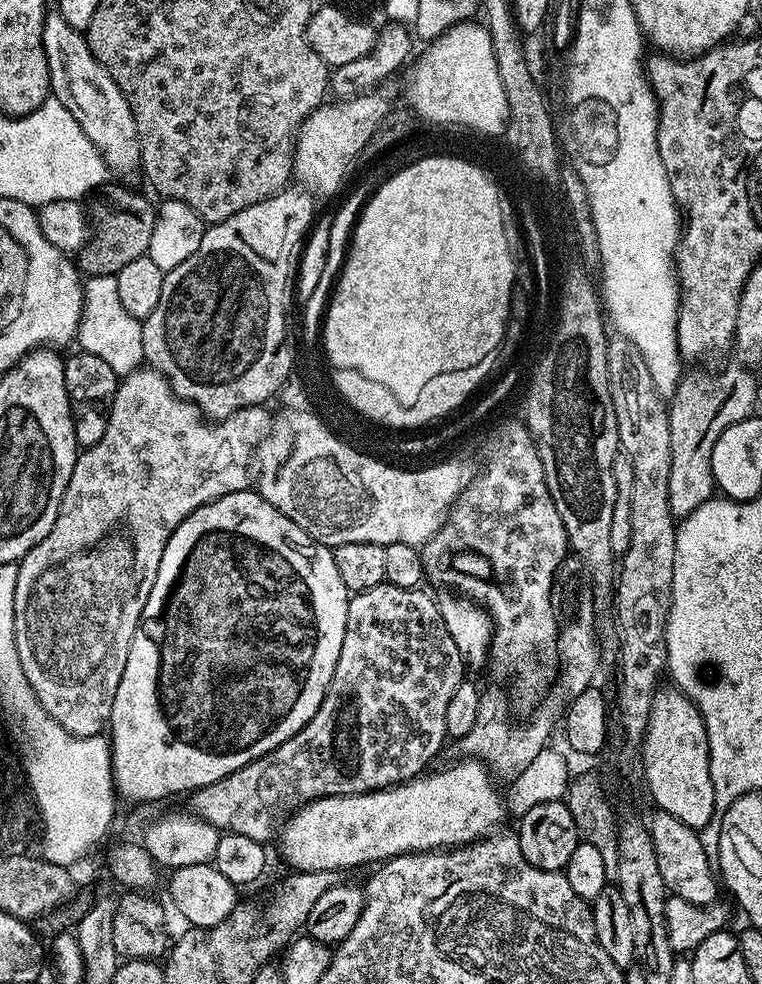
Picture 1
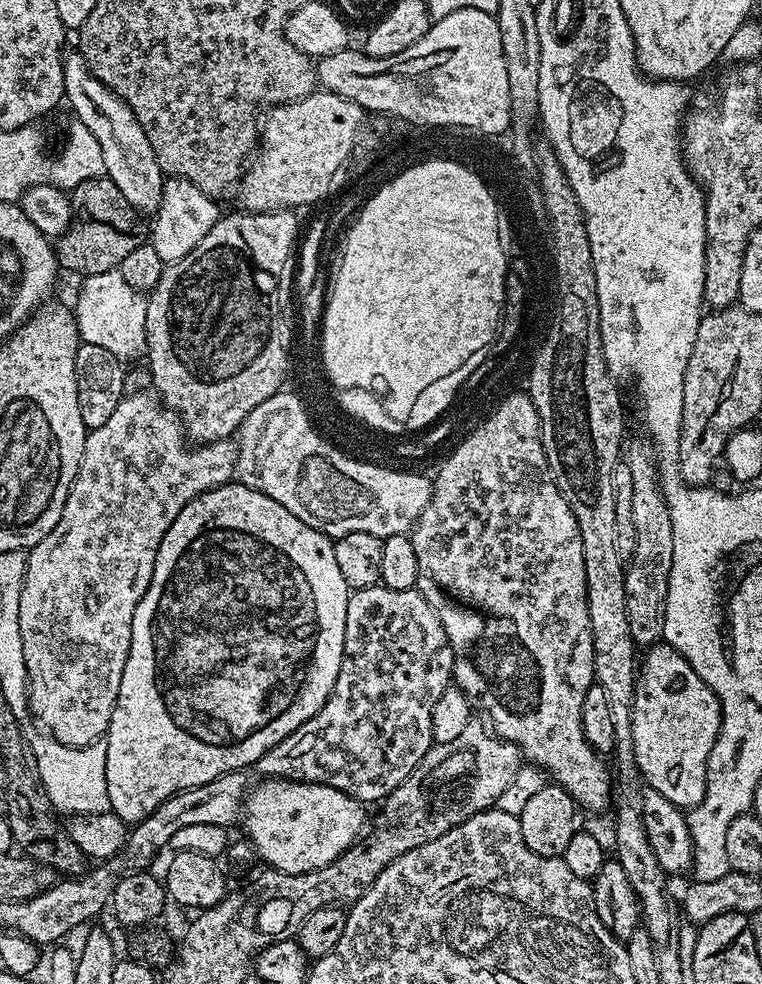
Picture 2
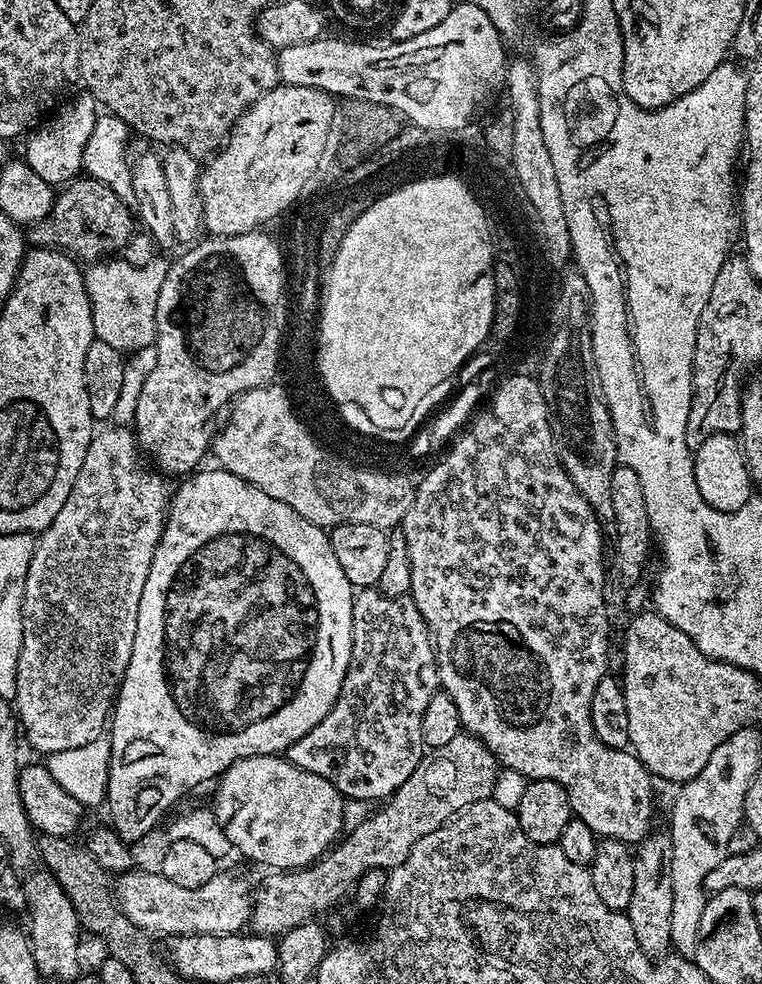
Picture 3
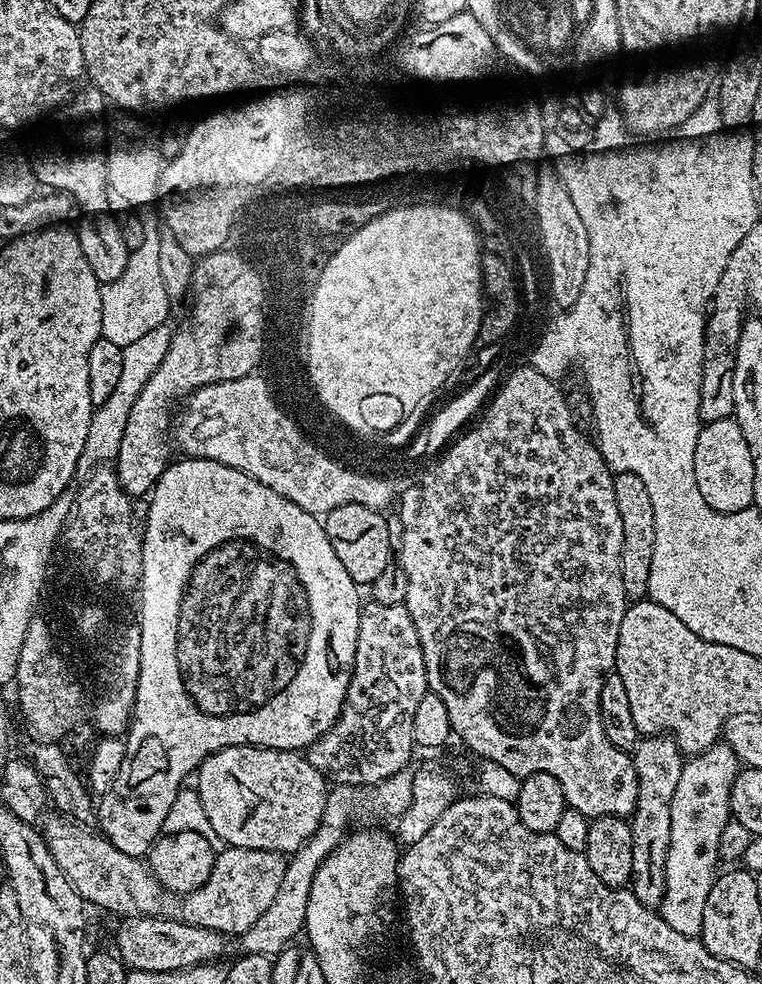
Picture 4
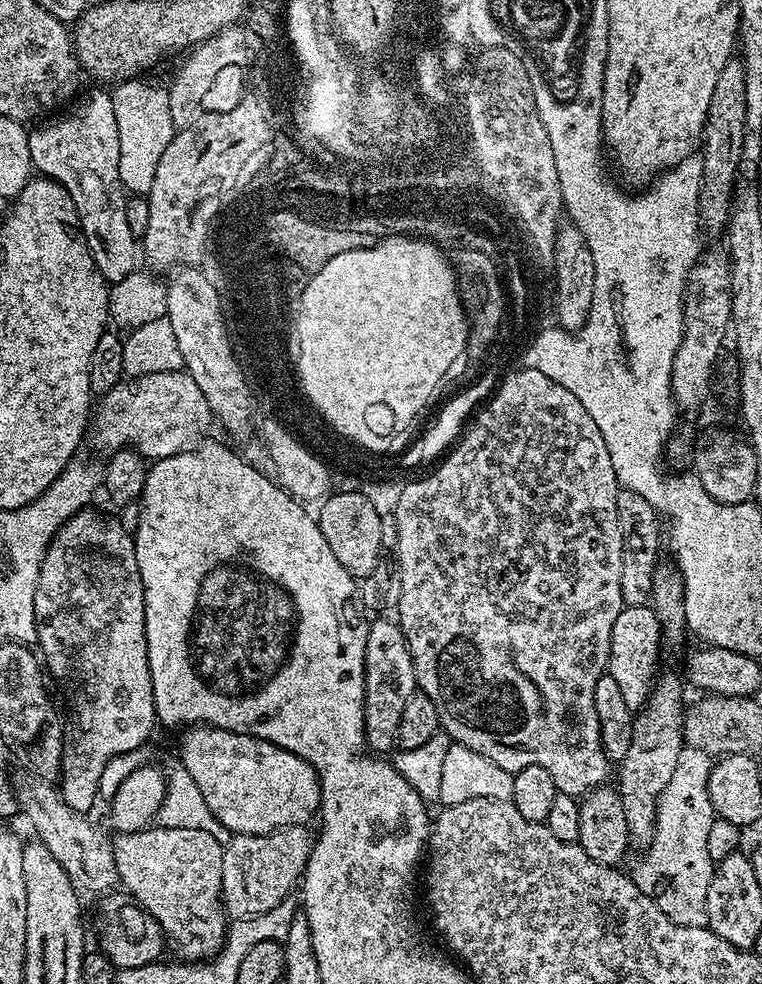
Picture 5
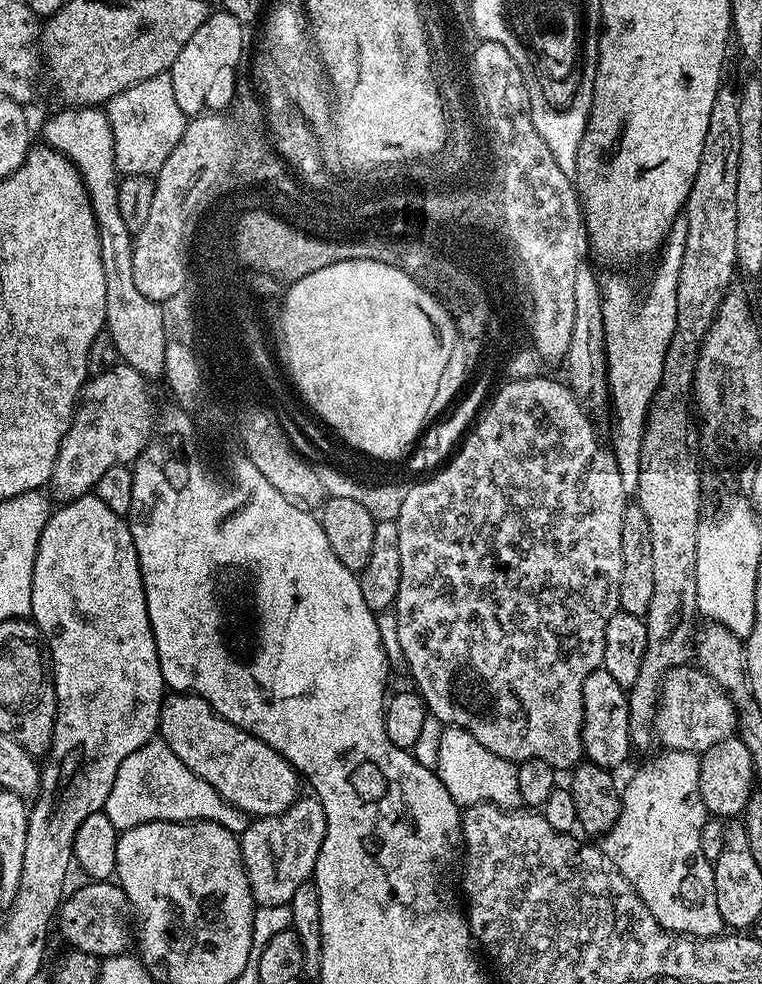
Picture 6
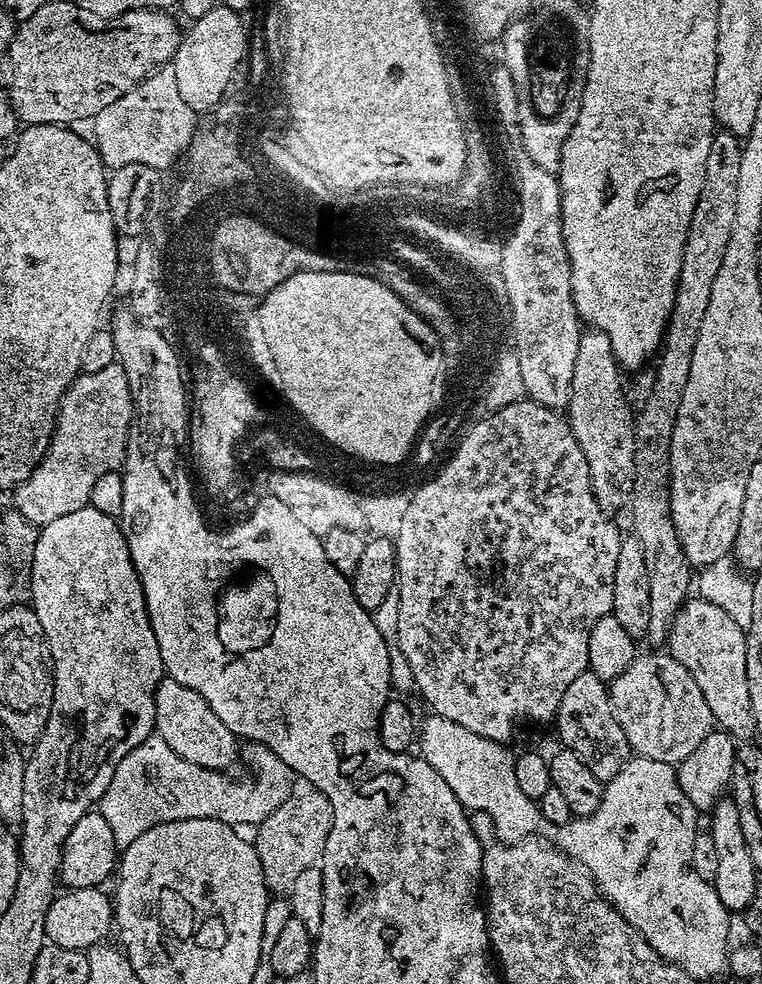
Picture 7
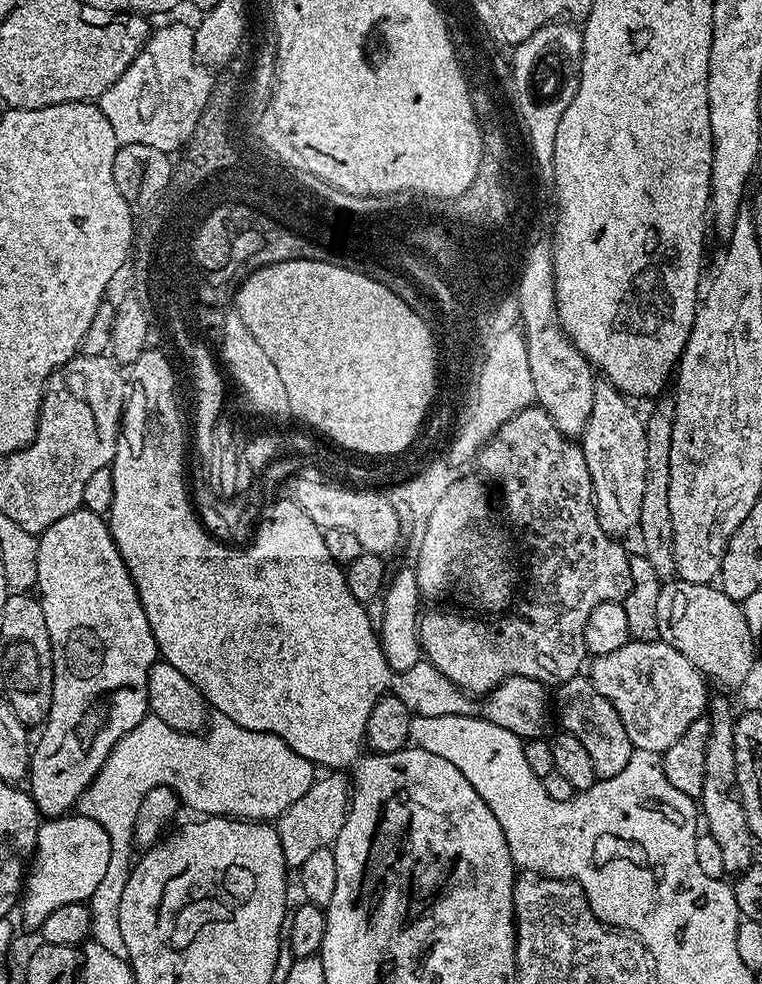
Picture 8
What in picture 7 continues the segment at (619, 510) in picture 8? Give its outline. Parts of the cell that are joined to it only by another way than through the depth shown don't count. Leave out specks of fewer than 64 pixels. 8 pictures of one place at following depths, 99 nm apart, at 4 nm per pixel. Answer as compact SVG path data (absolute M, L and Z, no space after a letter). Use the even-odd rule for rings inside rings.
M597 326L589 329L589 332L587 329L580 334L578 359L574 362L572 395L568 398L566 415L568 425L574 430L574 436L578 438L586 454L592 475L592 486L596 489L596 494L601 501L611 506L615 500L620 500L623 496L625 499L626 494L632 491L632 478L636 475L636 422L634 408L628 405L628 400L624 397L624 384L620 381L621 365L617 361L616 352L612 349L610 338Z

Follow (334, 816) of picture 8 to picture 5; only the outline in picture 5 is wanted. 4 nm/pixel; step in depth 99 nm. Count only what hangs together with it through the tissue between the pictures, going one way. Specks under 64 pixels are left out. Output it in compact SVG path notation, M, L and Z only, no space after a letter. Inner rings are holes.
M292 824L261 836L233 835L222 866L224 910L233 921L258 918L293 895L292 887L301 883L312 853L314 836L308 830L303 824Z

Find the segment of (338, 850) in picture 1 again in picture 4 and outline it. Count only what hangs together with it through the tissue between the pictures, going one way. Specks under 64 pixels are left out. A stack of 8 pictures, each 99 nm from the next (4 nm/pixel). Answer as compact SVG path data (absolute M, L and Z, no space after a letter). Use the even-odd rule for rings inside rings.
M226 746L200 763L194 773L194 787L202 798L202 810L206 810L210 826L214 826L214 834L218 834L227 847L291 854L298 850L298 846L302 846L302 842L306 842L306 838L310 838L310 834L314 834L314 830L318 830L326 810L330 784L321 772L310 766L307 755L299 751Z

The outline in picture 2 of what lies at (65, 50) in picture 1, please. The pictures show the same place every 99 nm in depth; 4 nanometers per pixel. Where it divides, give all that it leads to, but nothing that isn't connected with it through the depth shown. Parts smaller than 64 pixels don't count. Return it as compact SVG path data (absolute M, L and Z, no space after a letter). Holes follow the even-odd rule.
M72 50L64 58L64 100L72 107L75 119L88 128L97 148L102 150L102 164L106 176L122 190L129 206L137 213L155 214L162 202L164 171L154 158L154 146L146 138L146 130L138 126L138 118L86 66L79 50Z

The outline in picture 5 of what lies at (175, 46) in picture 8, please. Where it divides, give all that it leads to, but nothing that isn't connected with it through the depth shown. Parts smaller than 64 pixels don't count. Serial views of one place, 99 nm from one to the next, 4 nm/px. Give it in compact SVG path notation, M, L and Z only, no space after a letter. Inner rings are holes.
M144 78L117 83L111 89L114 118L118 121L118 174L125 186L141 184L145 189L154 186L154 174L166 146L170 146L177 129L170 116L168 88L155 88Z

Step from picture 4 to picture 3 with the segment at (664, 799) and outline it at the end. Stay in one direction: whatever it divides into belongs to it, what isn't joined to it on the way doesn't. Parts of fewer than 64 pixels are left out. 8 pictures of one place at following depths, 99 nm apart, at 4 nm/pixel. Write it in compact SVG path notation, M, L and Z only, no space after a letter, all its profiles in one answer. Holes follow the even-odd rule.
M653 830L648 833L648 837L645 840L641 840L638 847L634 852L635 860L634 866L634 890L630 897L630 902L626 915L630 918L630 926L634 926L634 938L638 938L638 946L644 951L644 953L653 958L660 958L665 955L672 948L672 939L670 938L670 913L674 911L674 882L672 881L672 837L667 831L659 832L659 830Z

